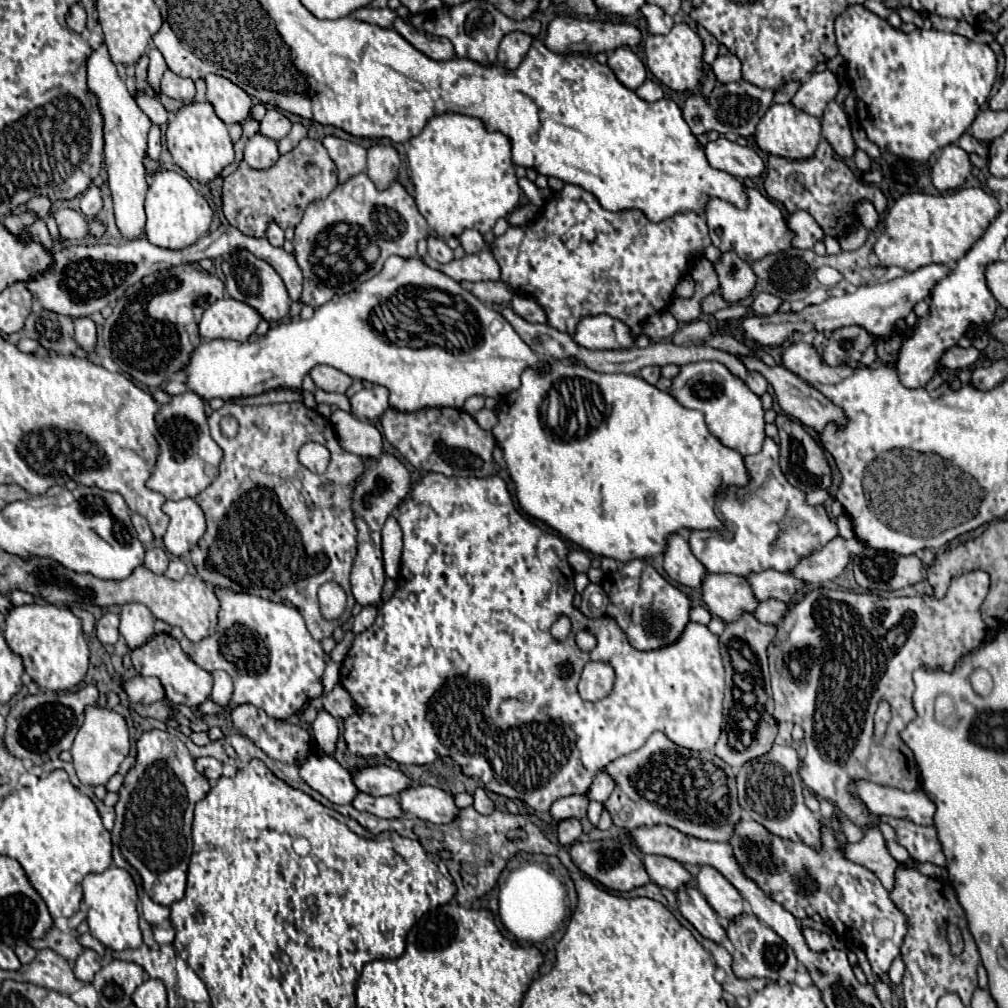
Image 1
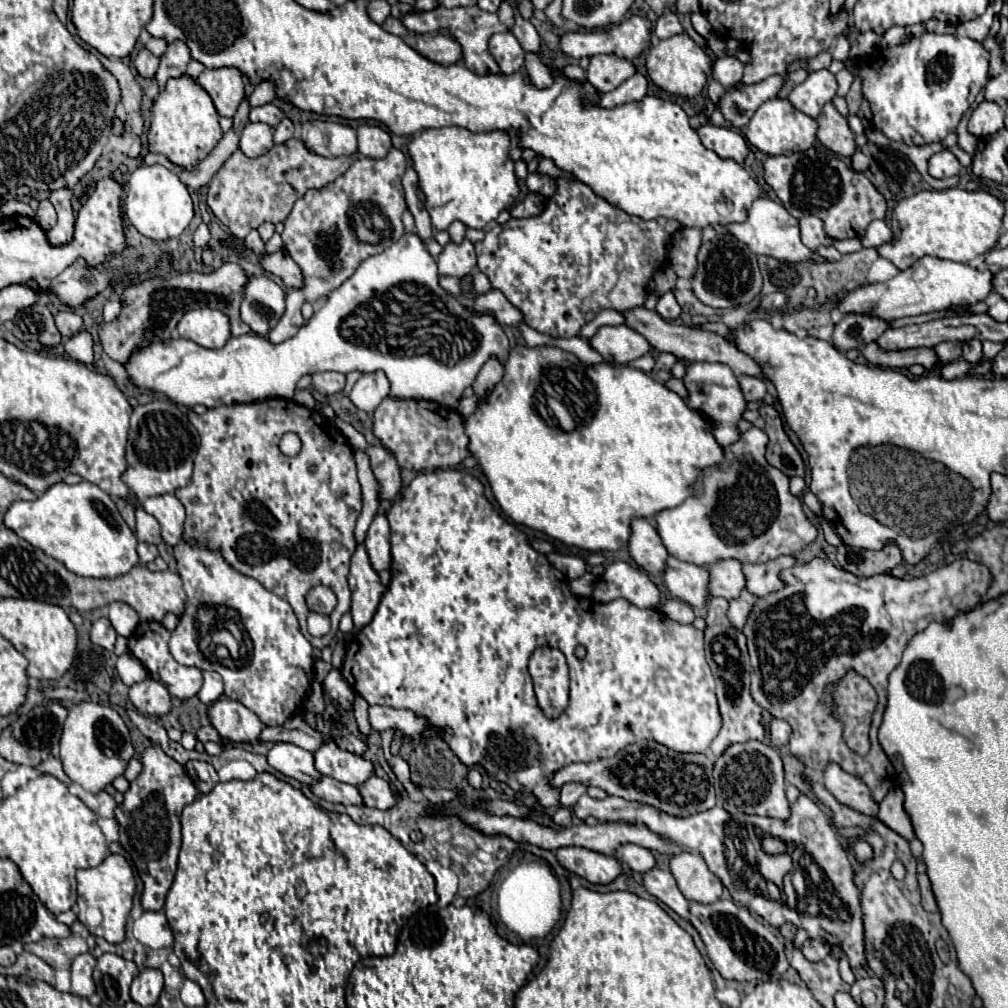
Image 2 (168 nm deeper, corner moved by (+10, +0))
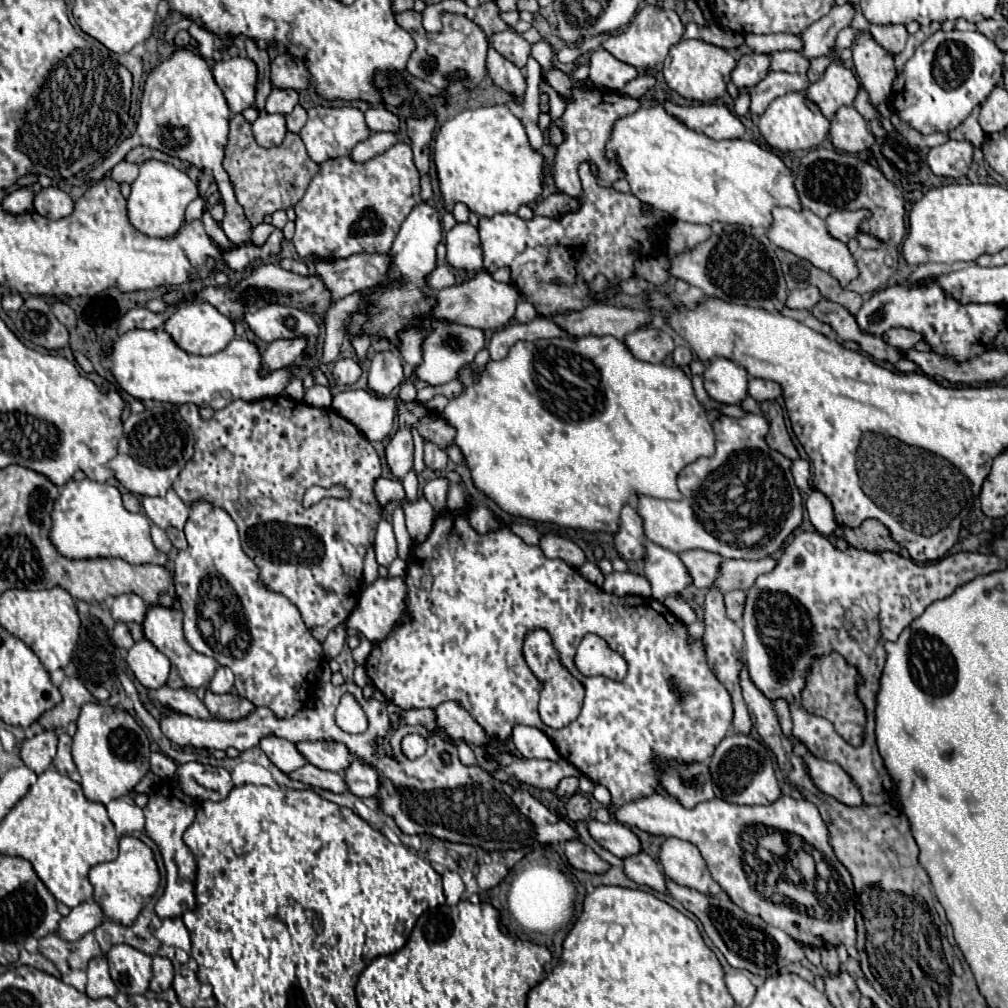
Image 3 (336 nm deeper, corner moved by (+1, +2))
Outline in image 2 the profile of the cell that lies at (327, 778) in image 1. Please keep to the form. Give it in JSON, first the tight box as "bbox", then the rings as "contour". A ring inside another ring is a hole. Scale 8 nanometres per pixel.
{"bbox":[267,743,321,785],"contour":[[[277,743],[267,753],[267,763],[285,777],[293,777],[303,785],[313,785],[321,773],[313,765],[313,755],[293,743]]]}

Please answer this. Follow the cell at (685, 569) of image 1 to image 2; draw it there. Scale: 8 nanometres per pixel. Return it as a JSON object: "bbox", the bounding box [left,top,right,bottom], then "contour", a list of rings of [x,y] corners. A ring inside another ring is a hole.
{"bbox":[627,517,669,573],"contour":[[[645,517],[631,519],[631,535],[627,541],[627,551],[631,559],[647,573],[653,571],[661,573],[661,569],[665,569],[665,557],[669,555],[665,545],[661,545],[661,539],[657,537],[653,523]]]}

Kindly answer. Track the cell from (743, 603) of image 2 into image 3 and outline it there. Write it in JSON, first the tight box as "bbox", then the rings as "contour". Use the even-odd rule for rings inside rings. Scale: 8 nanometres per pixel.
{"bbox":[724,591,746,621],"contour":[[[730,591],[724,595],[724,601],[726,601],[728,617],[734,621],[740,621],[742,613],[744,613],[744,605],[746,605],[746,593],[744,591]]]}

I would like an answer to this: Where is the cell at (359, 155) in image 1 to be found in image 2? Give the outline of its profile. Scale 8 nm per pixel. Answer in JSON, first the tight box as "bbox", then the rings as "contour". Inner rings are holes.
{"bbox":[301,121,357,157],"contour":[[[307,121],[301,129],[301,141],[305,147],[321,157],[351,155],[357,151],[357,137],[351,125],[333,121]]]}

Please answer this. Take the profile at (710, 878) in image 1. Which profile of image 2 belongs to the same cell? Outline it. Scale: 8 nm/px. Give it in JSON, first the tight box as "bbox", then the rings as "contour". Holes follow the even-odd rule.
{"bbox":[669,851,723,903],"contour":[[[681,851],[681,853],[671,855],[669,871],[675,877],[683,897],[689,901],[713,903],[723,893],[721,881],[713,877],[713,873],[709,873],[709,867],[705,865],[699,853]]]}

